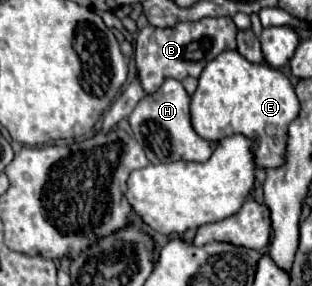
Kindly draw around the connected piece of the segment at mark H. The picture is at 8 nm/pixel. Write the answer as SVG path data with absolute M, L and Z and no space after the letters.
M167 79L153 95L145 95L135 107L135 111L129 115L129 123L139 145L143 145L147 151L153 151L159 163L179 159L203 163L213 153L211 145L193 131L189 117L189 95L183 85L175 79Z

